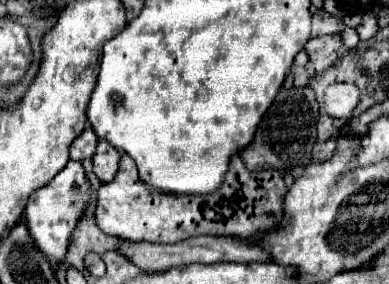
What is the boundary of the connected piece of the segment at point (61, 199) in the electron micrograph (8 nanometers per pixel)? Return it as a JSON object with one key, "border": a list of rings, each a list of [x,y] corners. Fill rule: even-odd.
{"border":[[[69,161],[65,169],[61,169],[45,187],[33,191],[33,195],[29,197],[29,203],[25,209],[27,227],[31,231],[31,237],[35,239],[35,245],[47,257],[51,257],[53,263],[63,259],[67,251],[69,235],[73,233],[87,199],[89,199],[89,181],[85,177],[81,161]]]}

